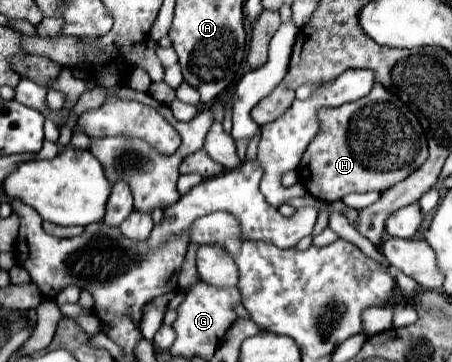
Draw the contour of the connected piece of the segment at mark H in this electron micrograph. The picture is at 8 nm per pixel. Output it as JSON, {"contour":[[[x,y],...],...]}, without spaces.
{"contour":[[[382,84],[356,102],[340,108],[320,108],[320,130],[308,144],[298,180],[318,200],[336,202],[352,192],[384,192],[396,182],[408,178],[426,158],[426,134],[408,106]]]}

